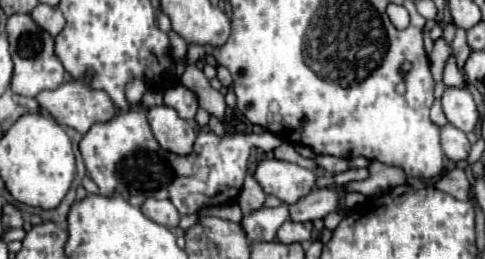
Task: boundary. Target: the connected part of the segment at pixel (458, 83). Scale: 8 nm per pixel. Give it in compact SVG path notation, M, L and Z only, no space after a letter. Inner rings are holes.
M451 55L444 67L443 83L447 87L463 87L465 75L456 65L454 56Z

